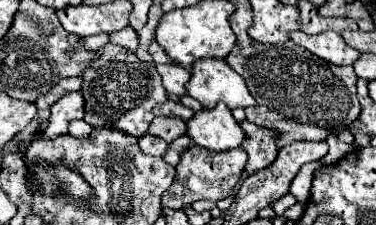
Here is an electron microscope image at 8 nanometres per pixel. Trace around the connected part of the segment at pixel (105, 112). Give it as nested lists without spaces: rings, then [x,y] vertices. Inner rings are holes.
[[[113,43],[101,47],[101,59],[93,63],[83,73],[83,97],[85,97],[85,121],[95,125],[93,119],[119,119],[119,129],[141,137],[149,131],[151,121],[155,119],[153,107],[157,103],[167,101],[165,87],[161,85],[161,77],[155,67],[143,63],[135,53],[125,47],[117,47]]]

